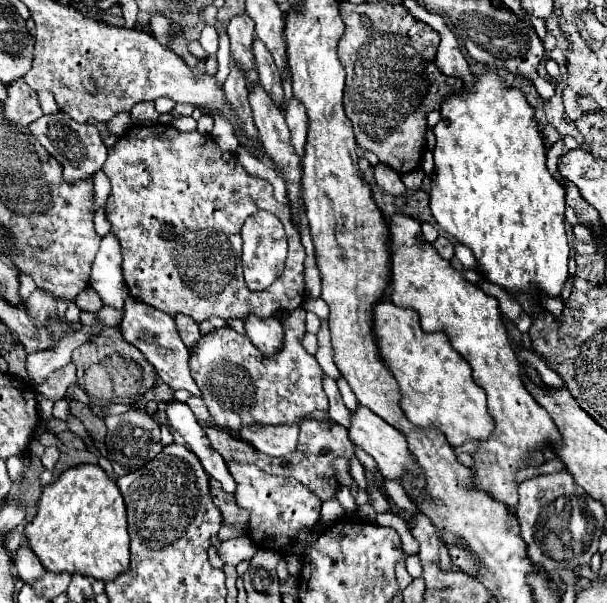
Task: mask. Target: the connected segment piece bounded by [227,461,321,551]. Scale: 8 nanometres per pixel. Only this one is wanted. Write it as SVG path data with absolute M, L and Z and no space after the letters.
M227 461L227 467L237 481L237 491L235 499L237 503L251 513L251 519L247 523L251 539L259 547L273 547L277 551L285 549L295 541L301 529L311 529L319 521L319 509L321 509L321 499L313 495L303 483L297 479L289 477L273 477L265 471L261 471L255 465L249 463L231 463Z

